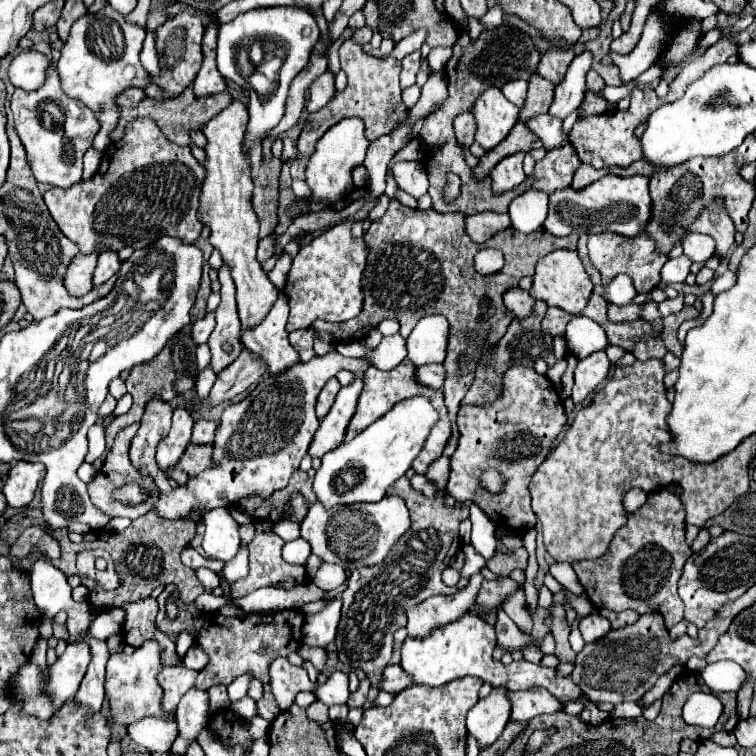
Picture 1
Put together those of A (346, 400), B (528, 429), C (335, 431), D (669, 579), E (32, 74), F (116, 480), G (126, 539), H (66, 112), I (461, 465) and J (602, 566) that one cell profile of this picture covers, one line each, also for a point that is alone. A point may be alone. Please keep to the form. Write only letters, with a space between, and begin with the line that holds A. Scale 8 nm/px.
A C
B I
D J
E
F
G
H

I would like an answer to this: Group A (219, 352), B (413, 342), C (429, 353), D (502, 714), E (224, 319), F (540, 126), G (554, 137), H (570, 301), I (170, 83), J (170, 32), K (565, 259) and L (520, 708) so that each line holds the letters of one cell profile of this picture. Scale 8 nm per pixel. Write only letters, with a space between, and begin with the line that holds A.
A E
B C
D
F G
H K
I J
L

